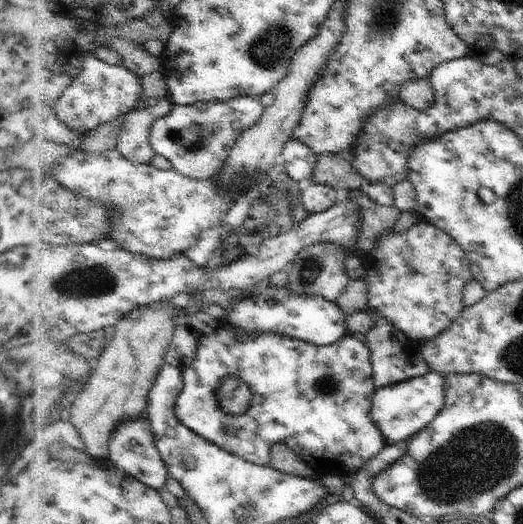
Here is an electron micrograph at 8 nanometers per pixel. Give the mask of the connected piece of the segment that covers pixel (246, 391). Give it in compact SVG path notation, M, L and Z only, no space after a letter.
M231 376L220 389L220 404L234 416L248 414L254 406L254 391L249 382L239 376Z

